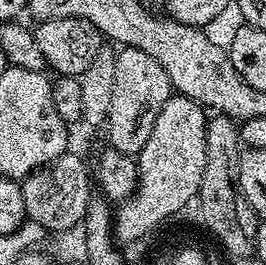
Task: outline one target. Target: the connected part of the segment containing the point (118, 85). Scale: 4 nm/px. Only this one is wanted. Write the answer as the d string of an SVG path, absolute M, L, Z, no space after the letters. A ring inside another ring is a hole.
M120 47L115 54L117 71L113 78L113 103L109 106L109 118L105 125L105 131L109 139L110 147L121 150L126 156L135 156L149 142L149 134L153 134L153 122L157 122L157 114L161 114L161 106L173 94L169 74L161 70L161 65L155 59L149 58L142 50L136 48Z

